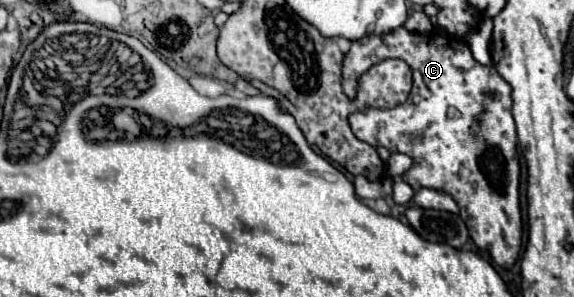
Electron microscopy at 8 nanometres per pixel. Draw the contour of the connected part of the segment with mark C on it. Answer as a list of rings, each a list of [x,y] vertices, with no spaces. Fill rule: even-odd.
[[[403,26],[381,34],[381,36],[365,36],[361,40],[351,42],[349,52],[343,58],[343,90],[353,96],[357,88],[357,78],[367,72],[373,64],[385,58],[405,60],[413,70],[413,88],[407,104],[401,104],[391,110],[363,110],[349,116],[349,124],[353,134],[371,144],[373,148],[385,146],[389,152],[403,152],[413,158],[413,166],[403,174],[403,180],[413,188],[435,188],[443,190],[461,208],[461,218],[471,230],[469,236],[477,248],[485,250],[491,260],[509,270],[521,250],[523,236],[523,220],[521,220],[521,202],[519,202],[519,180],[521,180],[521,164],[517,154],[517,130],[511,116],[511,90],[509,84],[497,74],[493,66],[483,66],[473,60],[469,46],[463,38],[443,36],[443,34],[413,34]],[[455,106],[461,112],[461,118],[447,118],[447,108]]]

